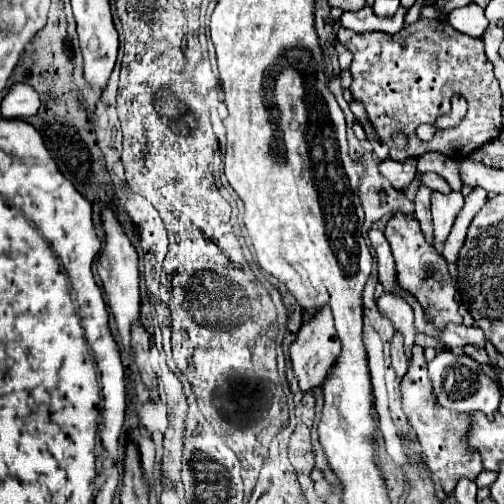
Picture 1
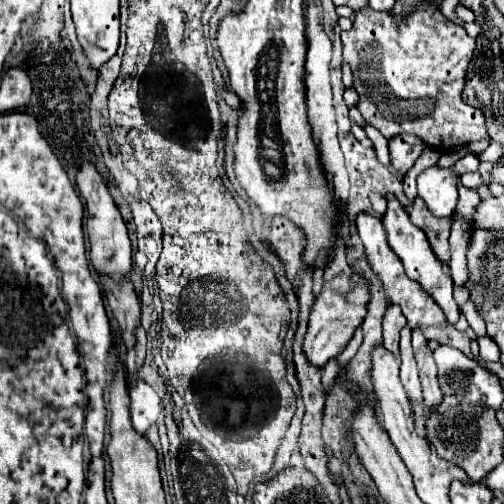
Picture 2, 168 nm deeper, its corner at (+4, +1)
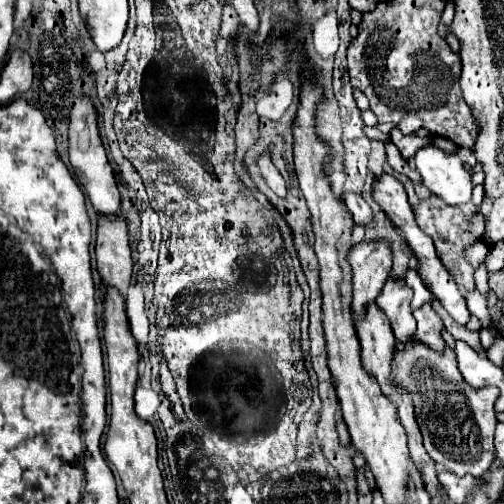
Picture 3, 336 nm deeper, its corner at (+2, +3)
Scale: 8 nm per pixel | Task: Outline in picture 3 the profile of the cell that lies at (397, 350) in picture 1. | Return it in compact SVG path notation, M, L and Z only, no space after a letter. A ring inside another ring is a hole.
M392 279L386 281L380 297L376 299L376 305L390 319L394 337L400 343L410 341L414 337L414 333L416 333L416 319L412 315L410 301L412 301L412 291L406 285L396 283Z

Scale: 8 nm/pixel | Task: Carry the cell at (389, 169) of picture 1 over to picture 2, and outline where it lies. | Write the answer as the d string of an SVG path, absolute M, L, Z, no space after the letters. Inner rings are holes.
M400 133L390 139L390 159L392 167L398 169L402 175L414 165L418 155L424 149L424 141L412 133Z

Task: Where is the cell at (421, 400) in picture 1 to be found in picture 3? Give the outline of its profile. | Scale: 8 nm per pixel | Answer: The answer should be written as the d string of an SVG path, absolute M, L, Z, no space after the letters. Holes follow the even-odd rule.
M428 303L420 309L416 309L414 317L418 321L418 331L414 335L414 341L424 343L426 347L434 349L436 353L442 353L444 351L444 341L440 337L440 331L444 329L442 319L432 311L432 307Z

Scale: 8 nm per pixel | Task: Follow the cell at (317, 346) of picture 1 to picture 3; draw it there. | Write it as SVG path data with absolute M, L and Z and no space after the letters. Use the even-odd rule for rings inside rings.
M386 241L356 243L348 255L352 267L352 315L358 321L368 303L380 295L392 269L392 253Z

